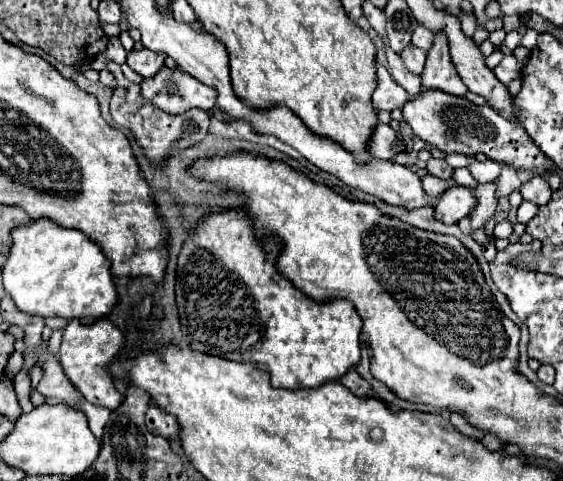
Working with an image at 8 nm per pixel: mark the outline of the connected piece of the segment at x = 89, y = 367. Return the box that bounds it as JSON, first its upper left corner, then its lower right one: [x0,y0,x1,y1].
[61,319,127,411]

